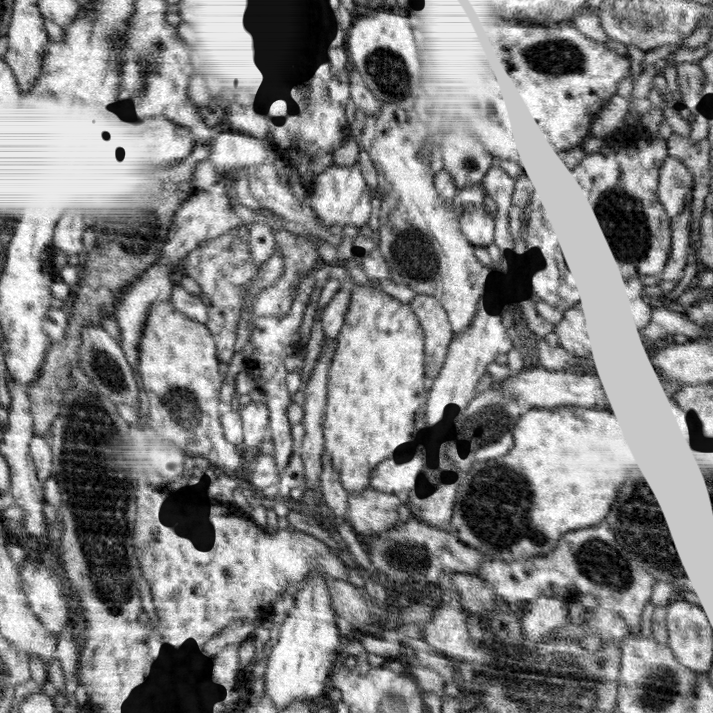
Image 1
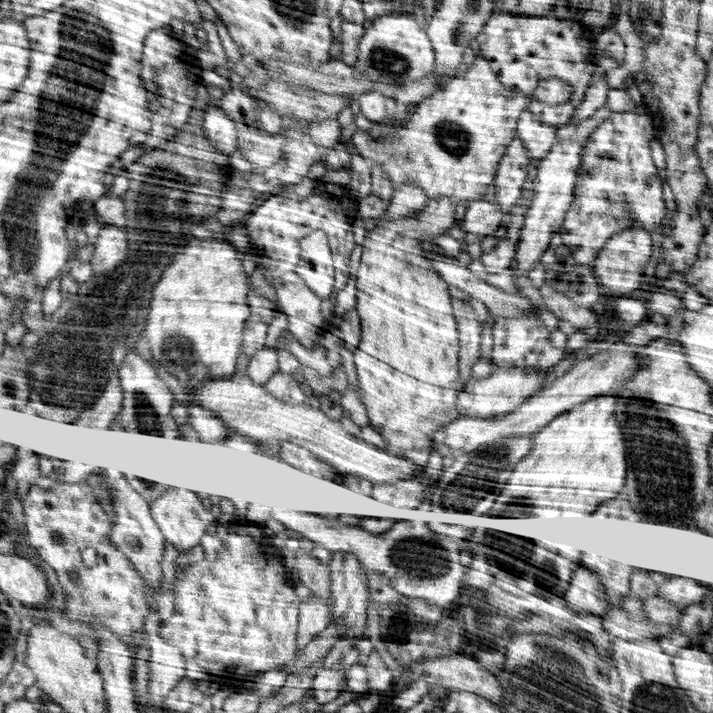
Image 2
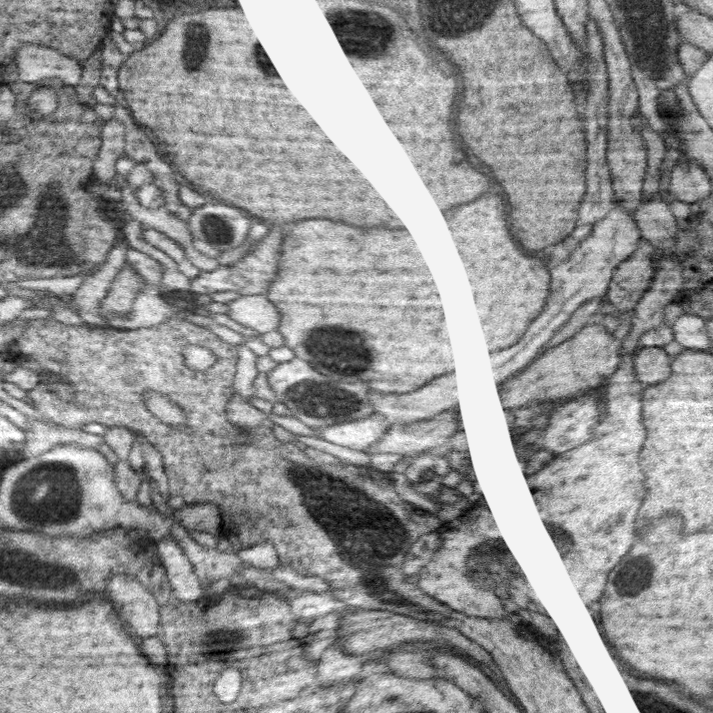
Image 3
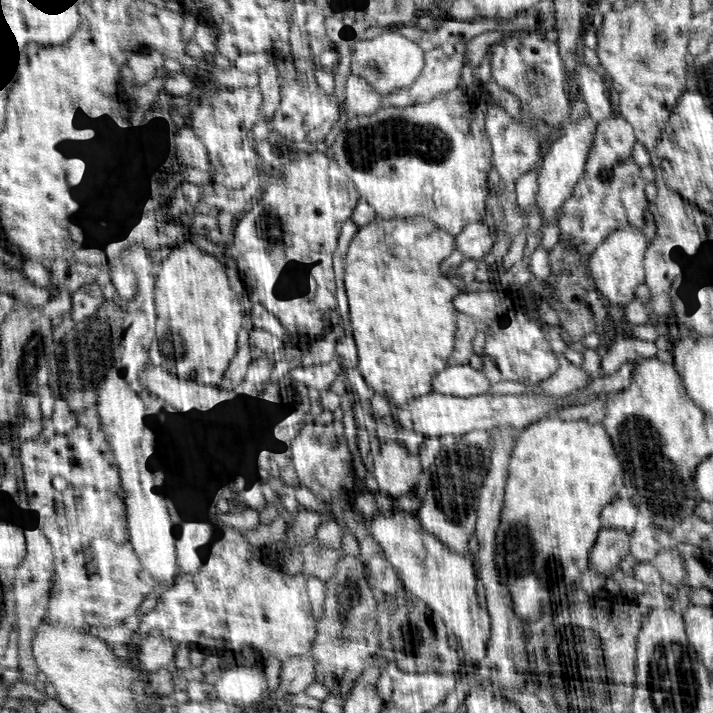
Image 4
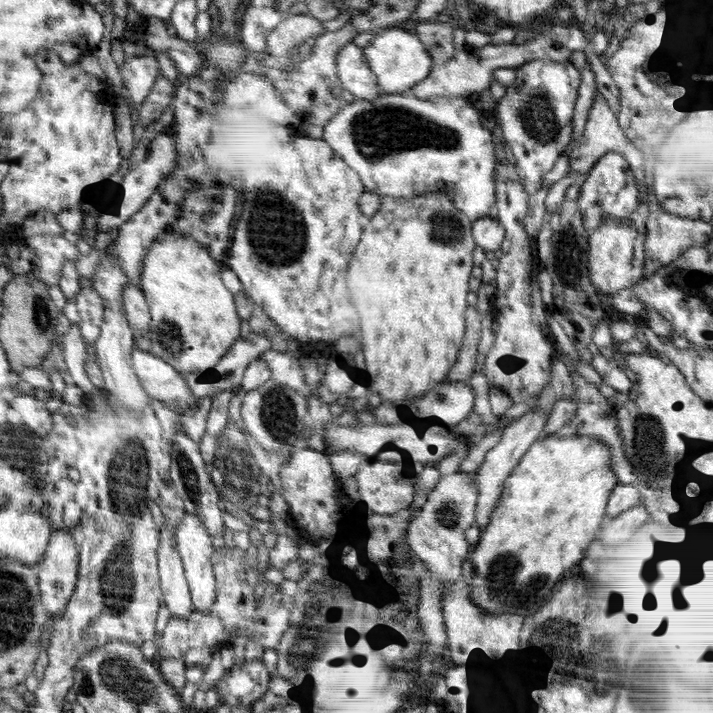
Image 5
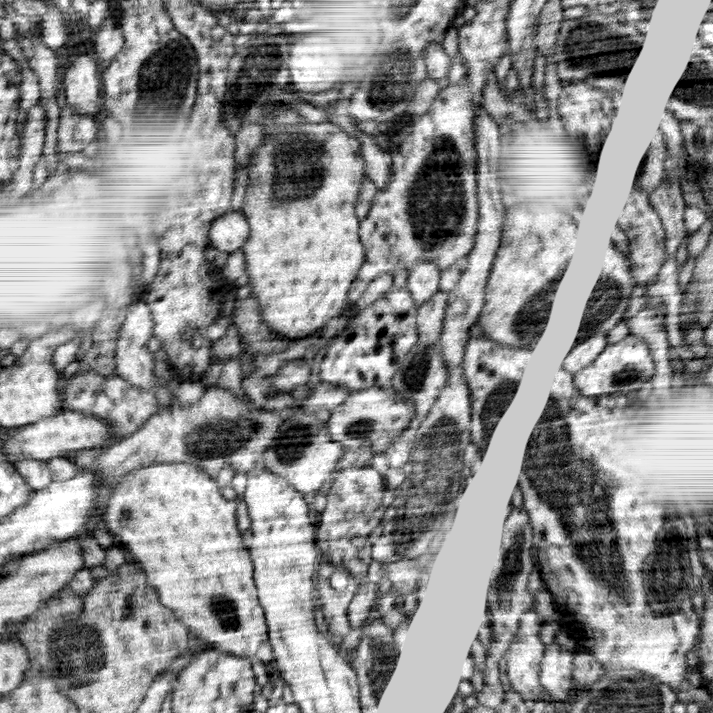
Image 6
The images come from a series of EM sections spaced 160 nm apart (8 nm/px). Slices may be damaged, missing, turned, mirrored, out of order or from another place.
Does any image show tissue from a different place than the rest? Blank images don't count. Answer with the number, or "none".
3

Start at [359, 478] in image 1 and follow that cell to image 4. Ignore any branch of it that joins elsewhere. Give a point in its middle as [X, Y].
[399, 303]

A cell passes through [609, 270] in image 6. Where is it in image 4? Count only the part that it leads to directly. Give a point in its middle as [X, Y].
[198, 321]

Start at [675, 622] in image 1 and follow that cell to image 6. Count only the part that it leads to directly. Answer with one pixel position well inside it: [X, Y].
[2, 665]

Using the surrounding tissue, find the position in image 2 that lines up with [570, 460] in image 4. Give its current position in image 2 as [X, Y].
[570, 457]

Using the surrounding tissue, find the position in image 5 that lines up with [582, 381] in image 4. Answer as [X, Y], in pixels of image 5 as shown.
[588, 386]

